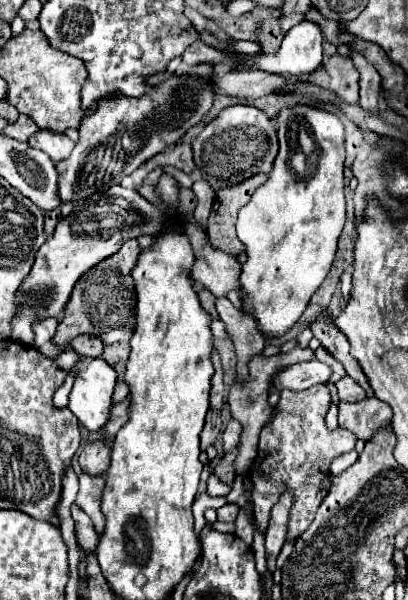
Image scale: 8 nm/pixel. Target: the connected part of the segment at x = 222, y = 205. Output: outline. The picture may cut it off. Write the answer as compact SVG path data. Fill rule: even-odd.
M261 173L261 175L253 175L253 179L247 179L245 183L217 191L215 205L209 215L209 225L207 225L213 247L235 257L245 251L243 243L235 235L237 211L251 199L253 191L265 181L267 181L267 175Z

